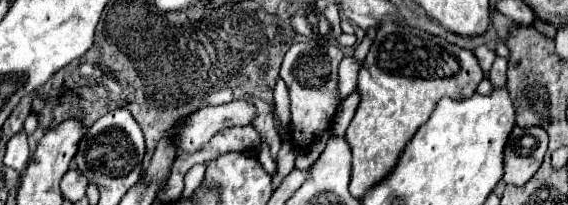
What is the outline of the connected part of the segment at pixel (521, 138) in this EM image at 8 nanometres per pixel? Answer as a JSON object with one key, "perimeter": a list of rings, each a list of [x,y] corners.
{"perimeter":[[[513,127],[503,149],[503,183],[521,187],[539,169],[547,151],[543,127]]]}

